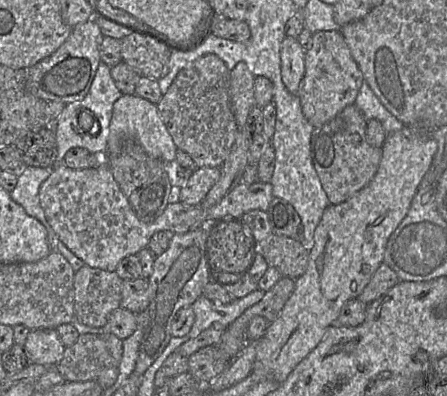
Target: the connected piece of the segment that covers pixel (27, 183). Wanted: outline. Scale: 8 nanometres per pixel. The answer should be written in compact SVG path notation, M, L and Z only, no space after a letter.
M24 167L21 171L15 173L18 175L18 182L14 190L10 192L10 197L14 202L19 204L29 216L37 219L45 226L52 250L56 250L56 243L60 240L47 222L38 196L41 184L50 176L52 171L52 167Z

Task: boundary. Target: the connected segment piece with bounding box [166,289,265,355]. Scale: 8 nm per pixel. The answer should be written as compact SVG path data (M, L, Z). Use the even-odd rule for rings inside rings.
M256 289L245 297L236 298L231 303L214 303L203 294L191 305L195 320L190 332L183 337L171 337L166 352L172 354L179 346L191 338L198 336L208 328L225 330L233 321L241 316L246 309L258 303L265 292Z

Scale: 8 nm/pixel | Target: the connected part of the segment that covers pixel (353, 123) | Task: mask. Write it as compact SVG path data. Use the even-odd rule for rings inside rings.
M351 104L333 119L315 127L310 142L314 168L331 204L339 204L365 187L377 172L382 147L373 147L366 140L367 120L361 111Z

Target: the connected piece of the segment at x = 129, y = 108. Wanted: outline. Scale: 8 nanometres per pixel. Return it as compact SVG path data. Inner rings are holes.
M123 94L113 105L107 154L116 152L124 141L135 141L150 156L164 163L176 159L177 147L158 113L157 105L135 94Z

